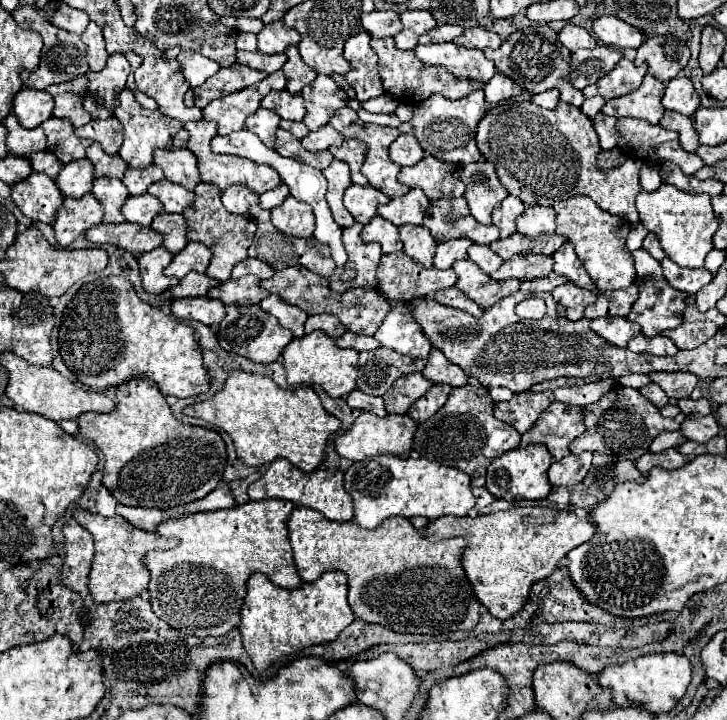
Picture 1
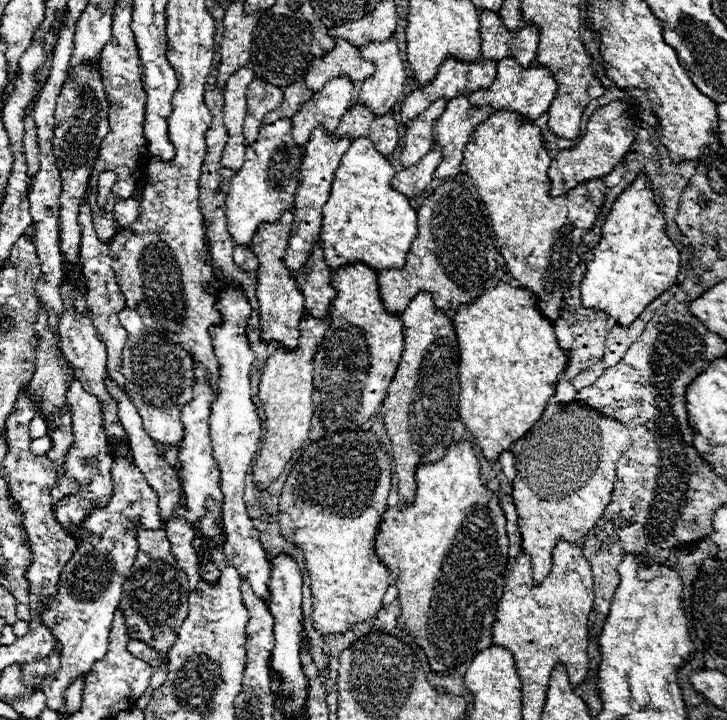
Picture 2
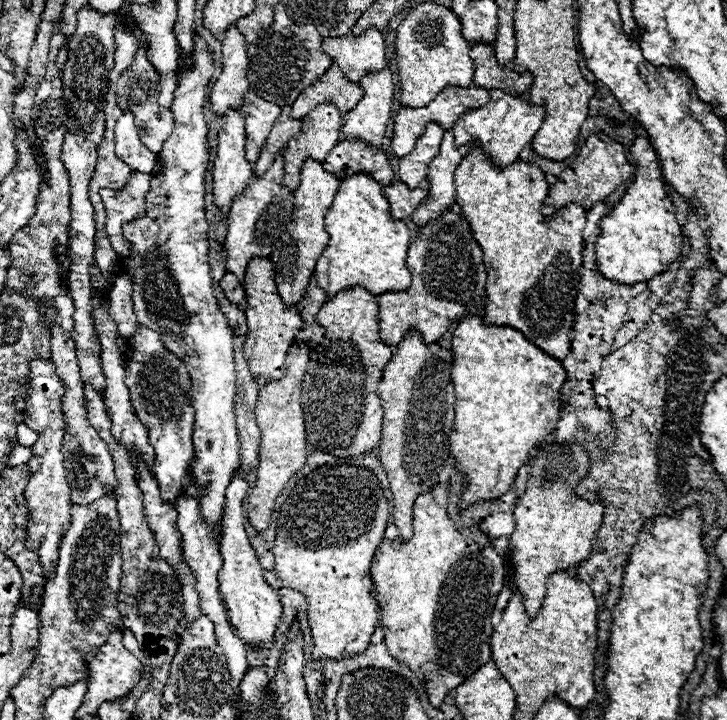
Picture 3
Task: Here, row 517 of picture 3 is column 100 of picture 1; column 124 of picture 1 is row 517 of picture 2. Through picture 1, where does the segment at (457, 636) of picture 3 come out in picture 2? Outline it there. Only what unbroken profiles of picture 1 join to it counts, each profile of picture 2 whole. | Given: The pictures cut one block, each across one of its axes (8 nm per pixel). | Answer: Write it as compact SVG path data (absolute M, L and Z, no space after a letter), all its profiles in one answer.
M470 440L452 442L452 446L448 446L444 456L436 462L424 462L424 464L420 462L420 466L416 468L416 498L412 504L404 504L402 508L392 506L384 512L384 518L376 532L376 556L384 564L388 564L388 570L392 572L392 578L396 582L398 598L400 598L400 606L402 606L400 622L404 624L404 630L408 630L410 636L414 636L416 644L426 652L428 664L434 672L452 672L458 666L462 666L464 662L470 662L480 650L492 646L492 622L494 622L496 606L502 598L504 574L506 574L506 566L508 566L508 536L506 536L506 518L504 518L502 504L500 504L498 496L492 490L488 490L484 486L484 482L480 480L480 466L478 466L478 460L476 460Z

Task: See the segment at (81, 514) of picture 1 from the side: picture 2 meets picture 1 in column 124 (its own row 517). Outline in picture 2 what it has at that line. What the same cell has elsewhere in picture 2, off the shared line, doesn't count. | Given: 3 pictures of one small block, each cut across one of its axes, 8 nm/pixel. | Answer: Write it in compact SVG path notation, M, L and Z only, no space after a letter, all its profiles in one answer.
M574 400L574 402L556 402L556 404L548 402L536 426L532 426L532 430L528 430L528 434L524 434L524 438L520 438L512 446L512 454L516 458L512 498L520 514L522 548L532 558L532 570L536 582L542 582L550 574L552 548L558 538L576 542L580 538L586 538L586 534L596 526L598 518L602 516L604 508L610 504L612 498L612 488L616 482L616 462L630 446L630 442L632 442L630 432L622 424L618 424L608 416L602 416L584 402Z

